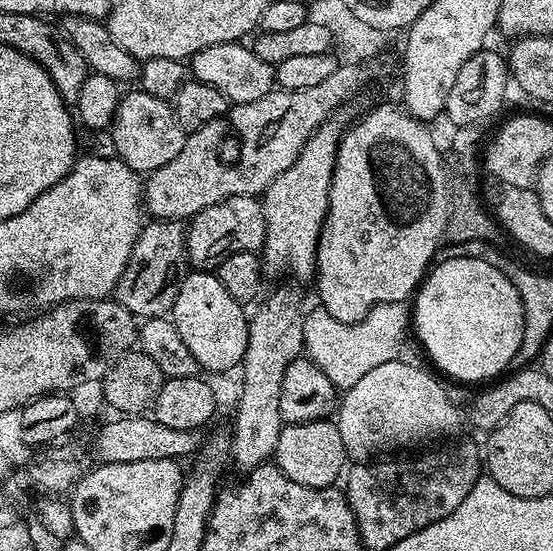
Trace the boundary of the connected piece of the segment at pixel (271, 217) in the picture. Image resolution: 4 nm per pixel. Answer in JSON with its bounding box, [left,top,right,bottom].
[261,121,344,279]

